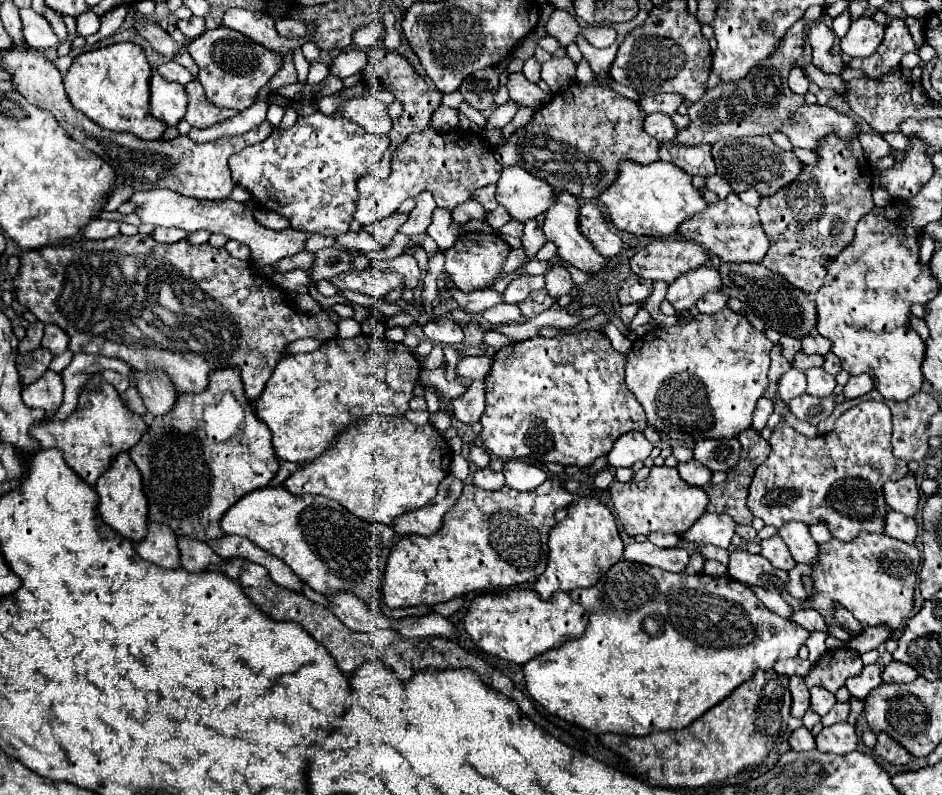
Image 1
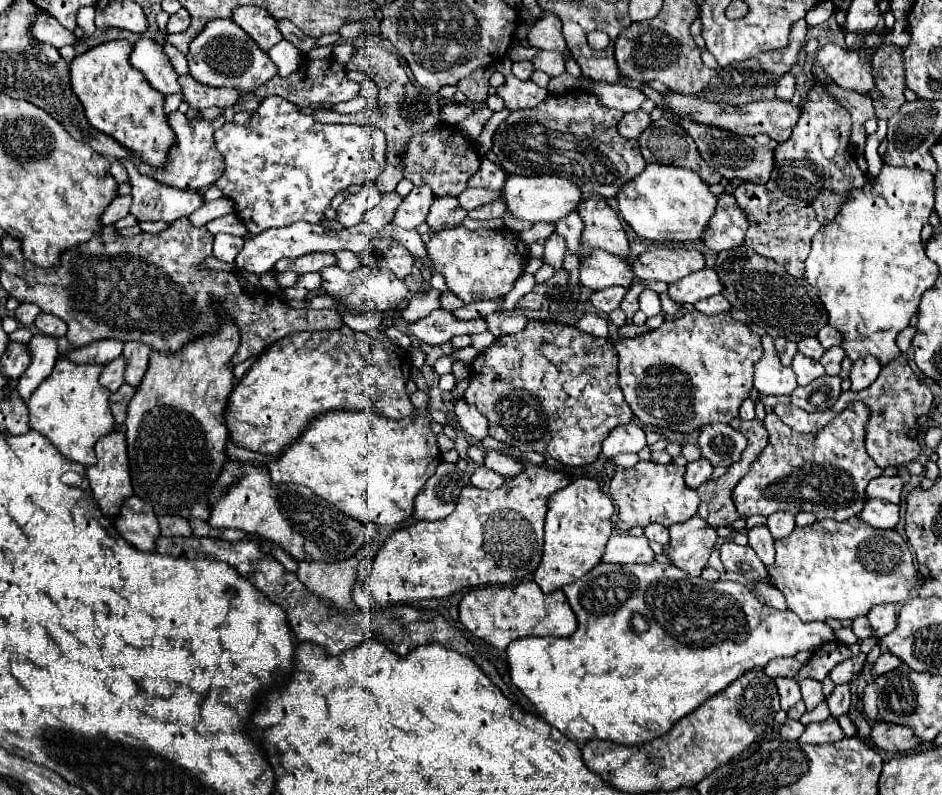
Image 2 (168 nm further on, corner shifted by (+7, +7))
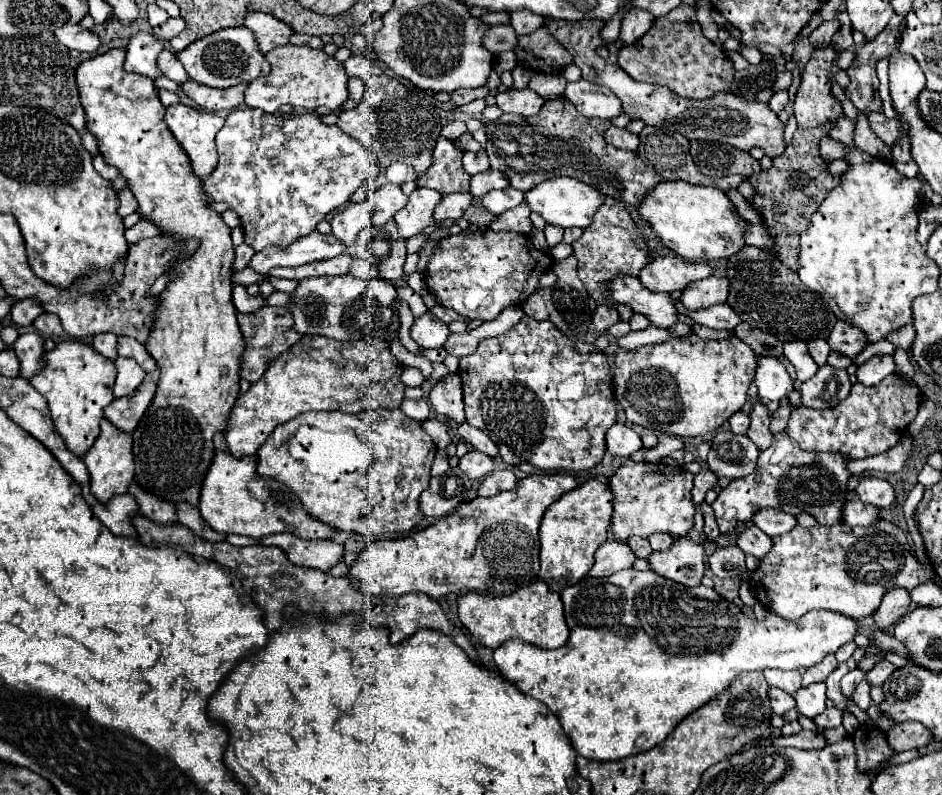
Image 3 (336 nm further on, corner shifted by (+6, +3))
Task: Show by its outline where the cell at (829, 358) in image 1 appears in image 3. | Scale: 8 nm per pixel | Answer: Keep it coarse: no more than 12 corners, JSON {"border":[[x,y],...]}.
{"border":[[832,351],[828,365],[834,369],[846,369],[852,359]]}

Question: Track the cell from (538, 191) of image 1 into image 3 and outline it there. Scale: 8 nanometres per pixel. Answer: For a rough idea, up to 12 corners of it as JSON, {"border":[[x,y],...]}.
{"border":[[572,177],[524,193],[548,225],[584,229],[604,195]]}

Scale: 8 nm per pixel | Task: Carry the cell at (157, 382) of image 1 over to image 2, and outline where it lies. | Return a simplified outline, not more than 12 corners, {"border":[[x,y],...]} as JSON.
{"border":[[125,343],[125,383],[137,387],[147,371],[151,349]]}

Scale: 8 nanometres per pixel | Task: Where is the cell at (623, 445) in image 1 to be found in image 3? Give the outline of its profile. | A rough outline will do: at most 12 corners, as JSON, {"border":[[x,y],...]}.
{"border":[[614,423],[606,433],[608,453],[630,457],[642,439],[628,425]]}

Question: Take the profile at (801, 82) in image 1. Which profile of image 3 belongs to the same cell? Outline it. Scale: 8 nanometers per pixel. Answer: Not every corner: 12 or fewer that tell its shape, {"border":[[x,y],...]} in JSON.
{"border":[[780,89],[768,107],[780,113],[788,103],[788,91]]}

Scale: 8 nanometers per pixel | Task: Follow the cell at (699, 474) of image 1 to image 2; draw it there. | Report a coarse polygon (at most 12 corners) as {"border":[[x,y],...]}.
{"border":[[707,459],[687,465],[685,481],[691,489],[697,489],[713,473]]}

